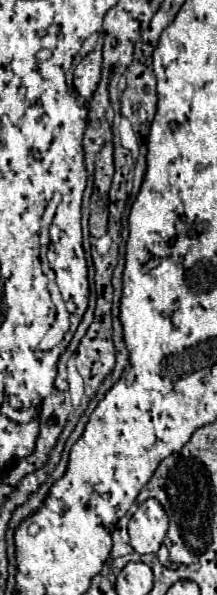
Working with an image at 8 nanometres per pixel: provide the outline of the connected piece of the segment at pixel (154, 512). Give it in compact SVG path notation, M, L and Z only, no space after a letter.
M154 498L138 506L134 516L128 522L130 546L138 554L152 554L160 548L168 530L168 516L160 502Z

